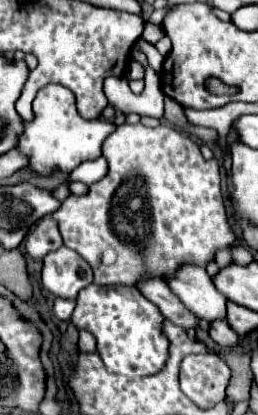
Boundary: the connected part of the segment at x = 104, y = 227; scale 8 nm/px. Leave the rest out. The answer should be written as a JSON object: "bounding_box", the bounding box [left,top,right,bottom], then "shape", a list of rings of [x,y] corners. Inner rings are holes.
{"bounding_box":[52,124,236,286],"shape":[[[120,124],[116,126],[116,130],[104,140],[102,144],[102,156],[108,162],[108,174],[90,186],[90,192],[86,196],[68,196],[62,206],[52,214],[54,220],[60,226],[60,234],[64,238],[64,246],[78,252],[94,270],[94,284],[98,286],[114,286],[114,284],[126,284],[132,286],[136,284],[140,278],[162,278],[166,274],[172,274],[180,264],[198,264],[198,266],[206,266],[206,262],[210,262],[214,258],[214,252],[218,248],[230,248],[236,242],[236,236],[228,224],[226,218],[226,208],[224,208],[224,198],[222,198],[222,190],[220,190],[220,172],[218,172],[218,162],[216,158],[212,160],[204,160],[198,146],[182,132],[178,132],[176,128],[168,126],[168,124],[160,124],[156,128],[146,128],[142,124]],[[104,252],[112,252],[112,260],[102,260]]]}

